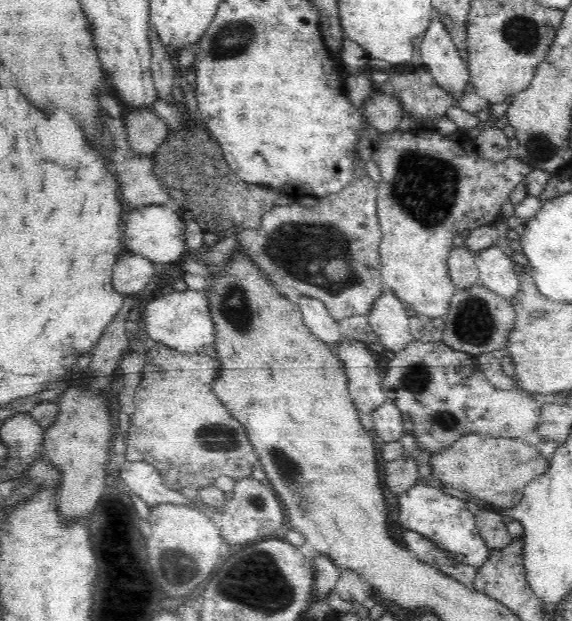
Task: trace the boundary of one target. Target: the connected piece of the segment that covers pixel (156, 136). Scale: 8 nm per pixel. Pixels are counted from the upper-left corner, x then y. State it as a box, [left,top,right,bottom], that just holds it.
[122,107,169,156]

